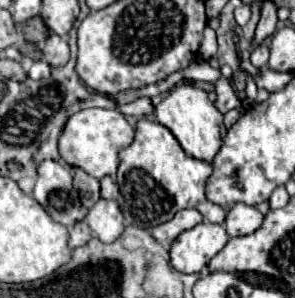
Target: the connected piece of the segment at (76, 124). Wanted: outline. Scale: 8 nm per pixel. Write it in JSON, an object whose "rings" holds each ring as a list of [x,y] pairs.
{"rings":[[[88,108],[88,110],[76,112],[68,120],[68,124],[64,126],[64,132],[60,136],[60,142],[58,142],[58,150],[60,150],[60,156],[70,166],[78,168],[76,174],[74,174],[74,184],[76,184],[76,190],[80,192],[80,200],[86,208],[92,208],[100,200],[98,180],[104,178],[104,176],[116,178],[118,154],[120,154],[122,148],[130,146],[132,140],[134,140],[134,128],[128,124],[128,120],[118,110]]]}

